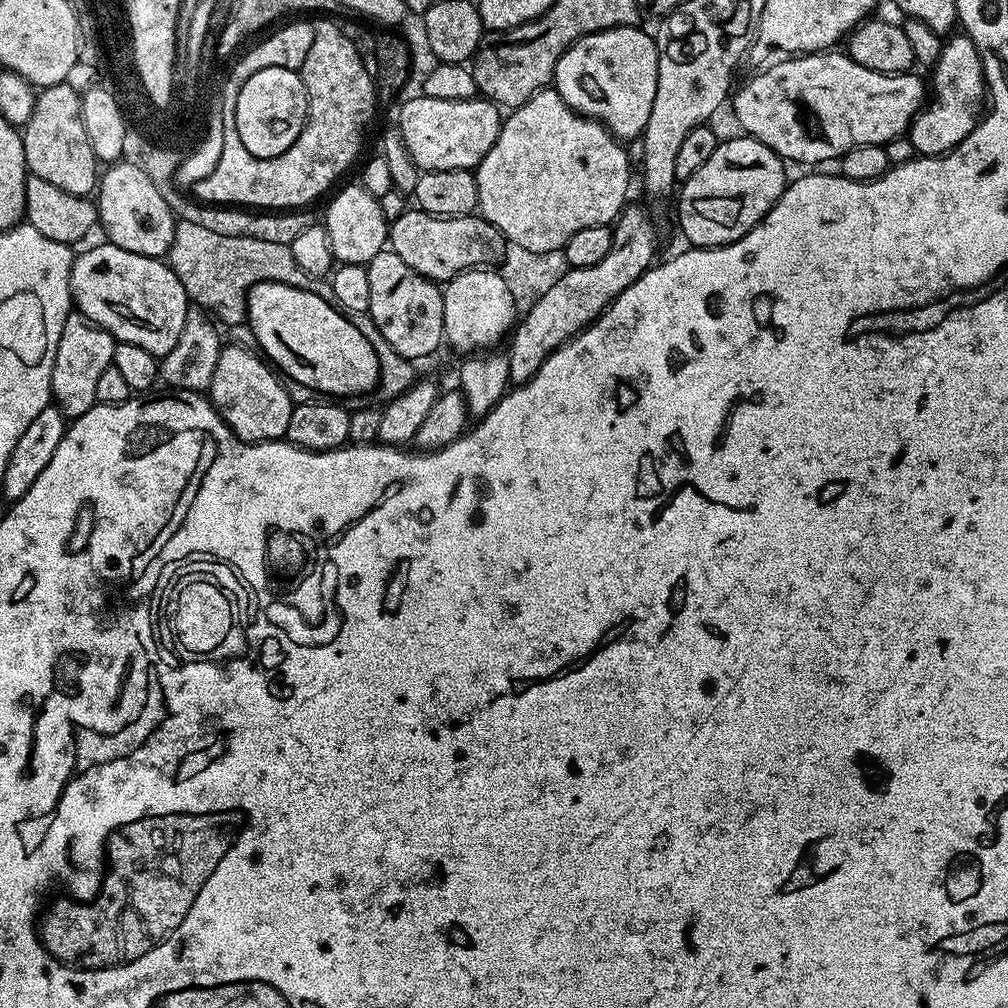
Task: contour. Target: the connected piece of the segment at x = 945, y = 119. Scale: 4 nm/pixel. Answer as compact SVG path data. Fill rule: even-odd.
M956 35L951 37L953 40L949 39L945 43L935 68L931 69L930 103L920 109L906 133L908 140L914 142L914 150L921 157L943 156L954 151L976 129L976 107L979 106L980 99L983 96L985 99L986 96L984 63L980 61L980 52L968 36Z

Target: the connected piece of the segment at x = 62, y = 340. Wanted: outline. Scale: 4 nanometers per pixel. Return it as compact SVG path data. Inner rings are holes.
M73 310L68 313L66 322L60 326L58 350L54 354L52 400L69 421L75 422L97 407L98 381L102 379L102 373L112 367L117 343L118 341L107 330L100 328L97 324L91 324L81 312Z

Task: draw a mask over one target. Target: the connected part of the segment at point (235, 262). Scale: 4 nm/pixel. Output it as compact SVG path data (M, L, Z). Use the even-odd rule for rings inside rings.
M184 219L176 220L176 229L172 244L168 248L166 263L174 270L178 282L190 295L190 290L202 290L206 284L206 290L234 290L234 282L238 284L236 278L244 280L242 288L242 300L238 302L242 310L236 312L220 312L215 319L221 325L243 325L248 314L248 291L254 286L264 284L264 241L257 238L246 237L222 237L214 234L213 231L206 230L205 227L195 225L194 222Z

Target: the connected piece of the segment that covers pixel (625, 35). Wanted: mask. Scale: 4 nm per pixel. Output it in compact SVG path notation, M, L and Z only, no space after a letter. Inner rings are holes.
M643 27L607 28L575 40L558 58L554 87L568 108L590 120L604 125L615 139L629 142L643 137L646 122L650 122L650 110L654 107L654 94L658 90L658 54L656 41L643 32Z

